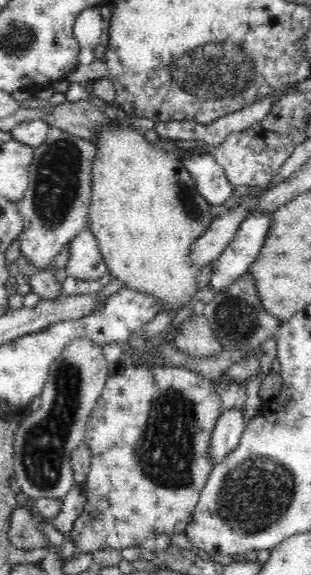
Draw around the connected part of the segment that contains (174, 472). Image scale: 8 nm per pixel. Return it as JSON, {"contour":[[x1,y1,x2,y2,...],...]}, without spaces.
{"contour":[[136,365,108,376,83,439,91,452,91,467,80,487,86,491,87,502,70,533,77,552,150,547,155,537,183,535,212,473,210,441,224,408,211,380,187,368]]}

